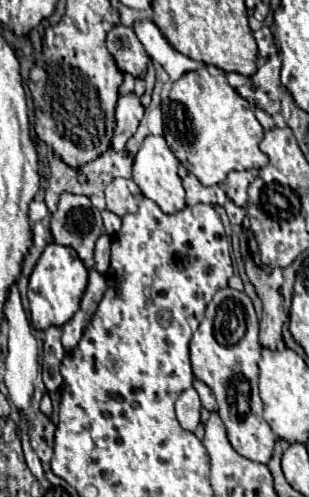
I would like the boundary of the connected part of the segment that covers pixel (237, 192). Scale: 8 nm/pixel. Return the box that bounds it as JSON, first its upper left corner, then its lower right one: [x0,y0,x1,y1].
[221,171,255,206]

